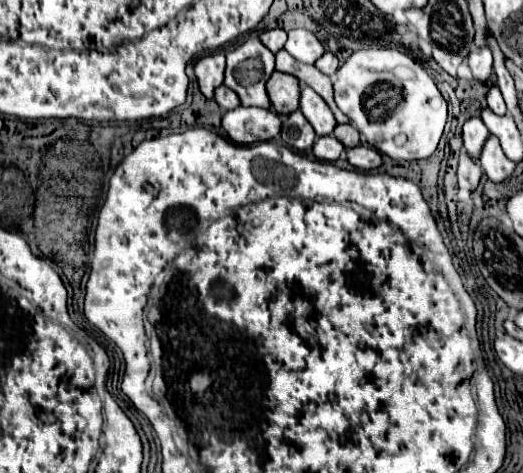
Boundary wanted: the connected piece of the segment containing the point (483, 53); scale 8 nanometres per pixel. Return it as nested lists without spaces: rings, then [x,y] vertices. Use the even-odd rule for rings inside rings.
[[[473,46],[473,50],[469,52],[469,68],[473,72],[473,76],[481,82],[489,80],[491,72],[493,72],[493,56],[489,48],[477,48]]]

